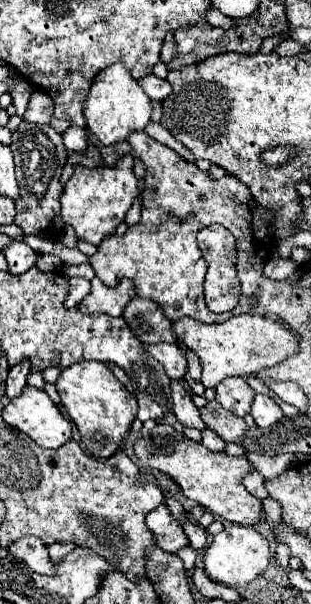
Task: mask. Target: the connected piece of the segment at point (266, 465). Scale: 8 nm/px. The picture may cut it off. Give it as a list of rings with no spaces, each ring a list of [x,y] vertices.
[[[247,451],[247,459],[251,459],[251,463],[263,475],[265,481],[279,477],[281,471],[287,471],[289,467],[295,465],[295,455],[293,453],[285,453],[285,455],[277,455],[277,457],[267,457],[267,455],[261,455],[261,453],[249,453]]]

